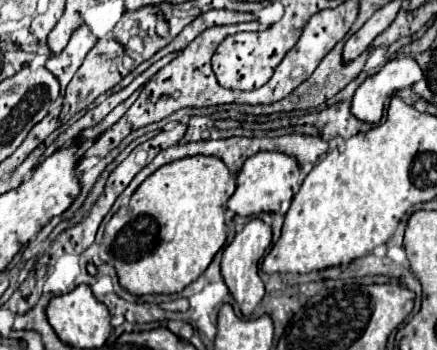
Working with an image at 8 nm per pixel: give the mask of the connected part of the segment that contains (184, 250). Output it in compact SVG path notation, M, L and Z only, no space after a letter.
M184 157L162 165L154 171L132 195L126 207L120 207L118 213L106 225L104 243L110 253L110 263L116 269L120 285L134 295L152 295L152 293L180 293L188 287L204 269L210 265L214 255L225 246L228 235L224 214L226 203L236 189L236 181L228 167L218 157Z

